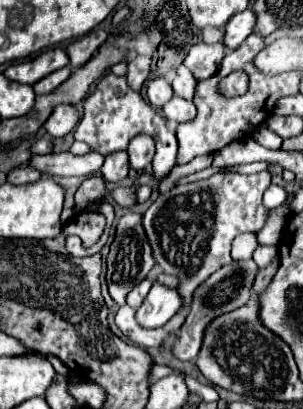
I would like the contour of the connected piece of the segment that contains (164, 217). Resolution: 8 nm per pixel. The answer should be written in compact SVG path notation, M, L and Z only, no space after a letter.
M266 170L250 174L250 176L220 172L208 180L200 180L200 182L186 184L186 186L176 186L168 192L160 194L154 200L154 204L146 210L142 224L144 224L144 230L150 238L154 258L162 270L178 270L178 274L176 274L180 278L178 292L184 298L184 308L190 306L192 292L200 286L200 282L204 282L212 272L216 272L224 264L232 262L232 258L230 258L232 240L244 232L258 232L264 226L268 210L264 208L262 197L270 184L271 175Z

